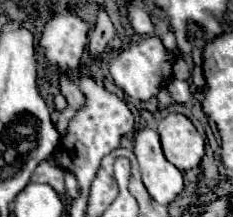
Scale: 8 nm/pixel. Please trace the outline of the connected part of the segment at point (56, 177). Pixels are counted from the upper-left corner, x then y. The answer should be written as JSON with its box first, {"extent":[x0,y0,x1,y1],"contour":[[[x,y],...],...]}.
{"extent":[32,160,64,196],"contour":[[[42,160],[36,170],[32,172],[32,182],[42,182],[42,184],[50,184],[54,186],[54,190],[62,196],[64,190],[64,172],[58,166],[52,166],[48,160]]]}

